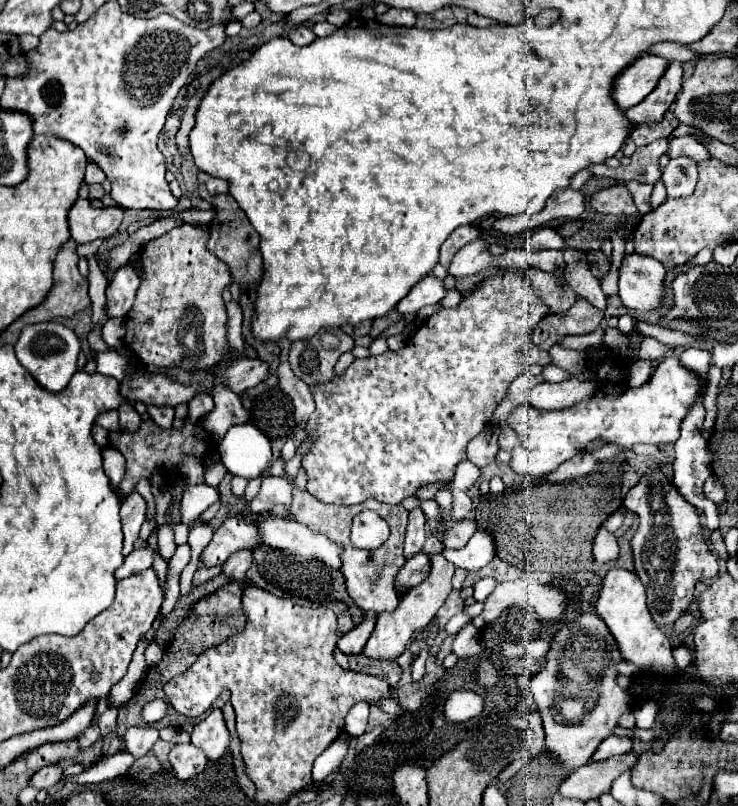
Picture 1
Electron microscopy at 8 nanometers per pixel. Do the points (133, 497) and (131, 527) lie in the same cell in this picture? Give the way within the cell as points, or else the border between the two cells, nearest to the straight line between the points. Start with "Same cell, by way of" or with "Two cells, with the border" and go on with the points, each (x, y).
Same cell, by way of (139, 508)

